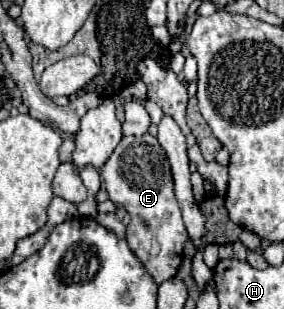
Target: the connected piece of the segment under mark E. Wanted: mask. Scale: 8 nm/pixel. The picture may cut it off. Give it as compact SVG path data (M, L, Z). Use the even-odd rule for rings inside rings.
M153 135L123 137L107 163L101 169L101 179L107 183L109 199L127 209L131 221L127 225L127 245L143 263L157 285L173 279L183 257L187 229L181 219L177 199L173 195L173 175L167 155Z

